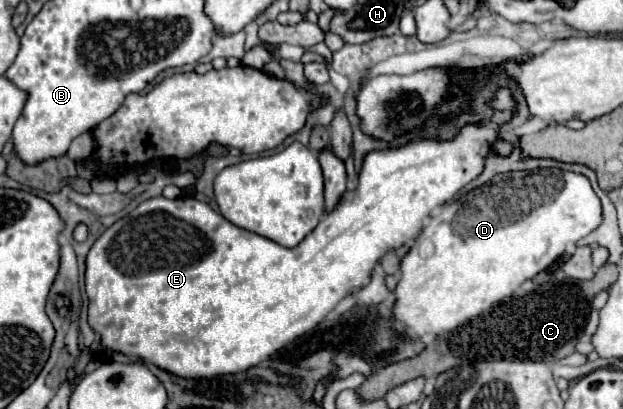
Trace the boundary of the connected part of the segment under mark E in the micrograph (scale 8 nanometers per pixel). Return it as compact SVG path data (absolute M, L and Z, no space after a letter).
M502 87L496 91L494 99L490 101L490 107L494 111L494 115L482 123L470 123L460 127L458 135L452 141L436 141L436 139L418 139L412 143L406 143L402 147L396 149L382 149L382 151L370 151L364 161L362 161L362 169L358 175L358 187L354 191L346 191L336 209L326 213L320 223L316 225L316 229L312 233L308 233L294 249L282 247L276 241L270 241L262 235L256 235L252 231L240 229L236 225L232 225L228 219L224 219L218 211L214 211L208 203L198 201L194 197L178 197L178 199L166 199L166 197L154 197L148 199L144 203L140 203L134 211L130 211L126 217L118 219L112 227L108 227L102 237L92 245L88 259L86 259L86 293L88 293L88 323L90 327L102 335L102 345L110 351L122 351L126 355L136 355L148 363L158 365L160 369L166 369L178 377L184 379L202 379L202 377L216 377L216 375L230 375L232 371L246 371L248 367L254 367L266 359L270 359L274 353L278 353L280 349L284 349L286 345L290 345L292 341L296 341L298 337L306 335L310 329L314 329L318 323L324 321L324 317L348 295L360 291L362 287L366 287L370 283L372 277L372 269L374 265L388 253L388 251L396 251L400 249L406 241L416 239L422 231L422 223L424 219L432 213L432 209L442 207L444 203L448 203L464 185L468 185L472 179L476 179L482 171L484 171L484 155L482 155L482 147L488 145L494 153L508 157L514 149L512 143L498 139L498 129L502 123L508 123L512 119L512 115L516 113L516 101L512 97L512 91L508 87Z

